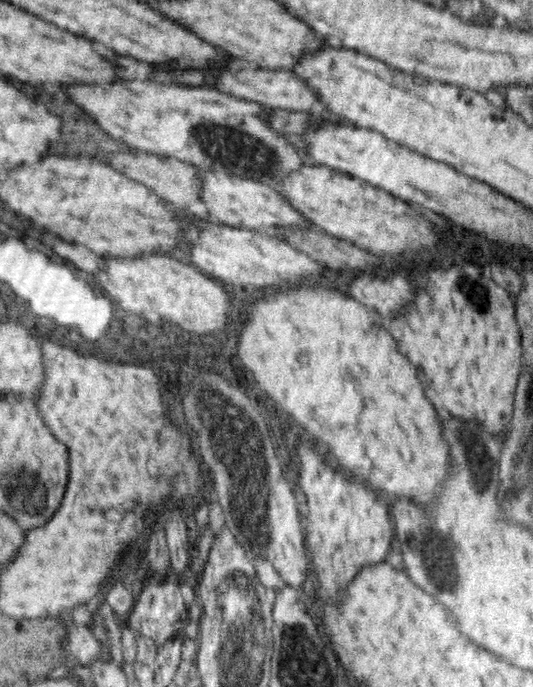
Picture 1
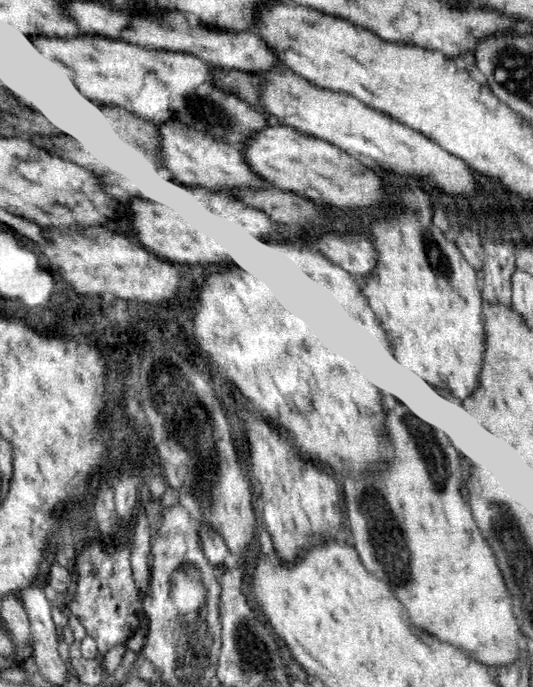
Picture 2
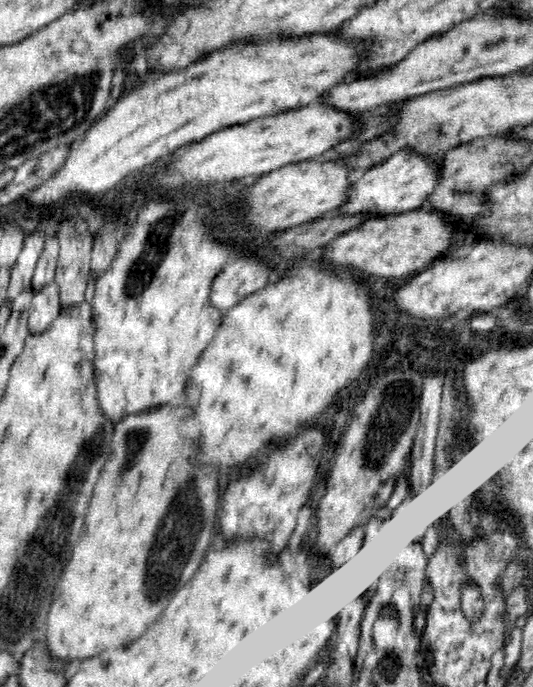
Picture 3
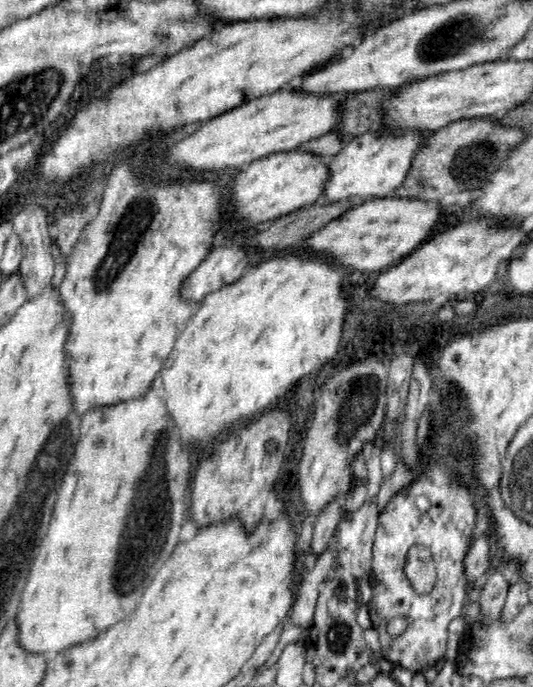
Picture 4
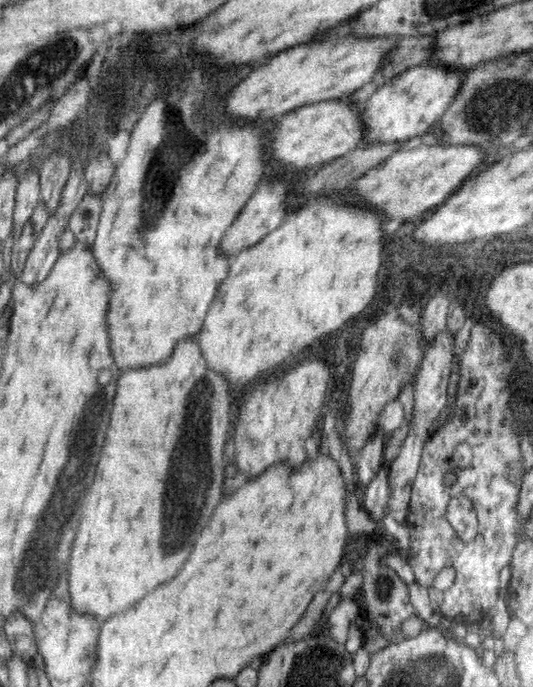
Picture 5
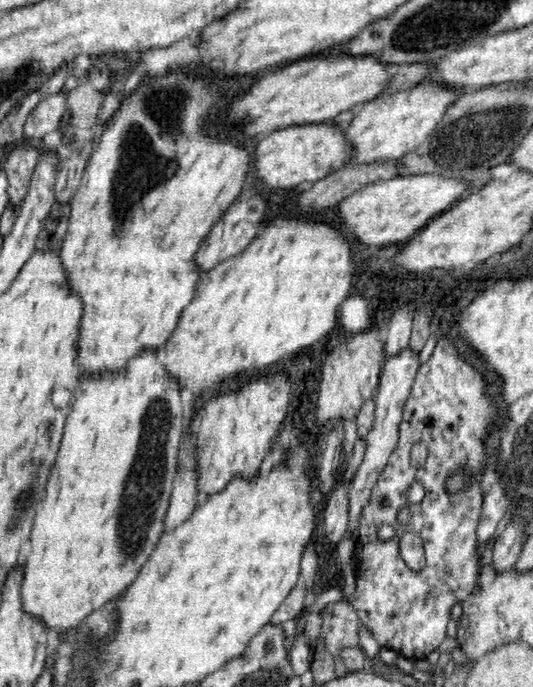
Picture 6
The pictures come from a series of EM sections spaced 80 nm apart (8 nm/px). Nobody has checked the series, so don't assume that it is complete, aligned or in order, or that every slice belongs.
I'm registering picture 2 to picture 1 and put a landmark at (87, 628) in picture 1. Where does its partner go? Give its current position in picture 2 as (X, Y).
(34, 623)

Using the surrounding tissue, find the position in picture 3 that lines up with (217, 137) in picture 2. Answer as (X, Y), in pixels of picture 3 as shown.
(360, 178)

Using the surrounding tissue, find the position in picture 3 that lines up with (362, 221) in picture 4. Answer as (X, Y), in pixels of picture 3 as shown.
(401, 222)

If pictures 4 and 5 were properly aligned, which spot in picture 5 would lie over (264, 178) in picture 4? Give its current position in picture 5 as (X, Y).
(285, 139)

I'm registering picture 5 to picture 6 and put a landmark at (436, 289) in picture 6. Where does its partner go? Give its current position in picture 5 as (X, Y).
(475, 252)

